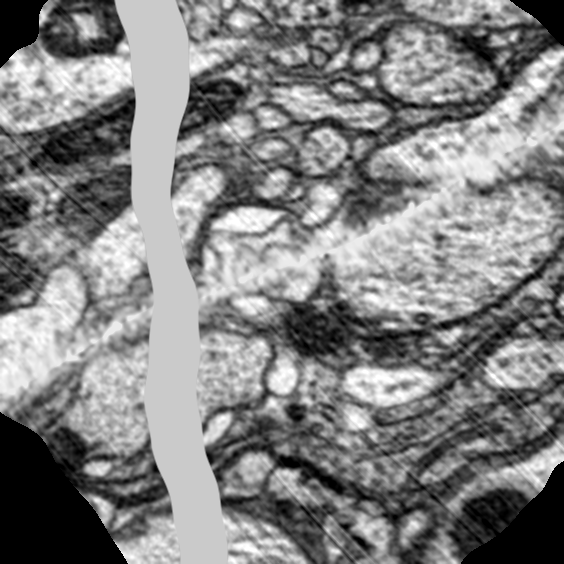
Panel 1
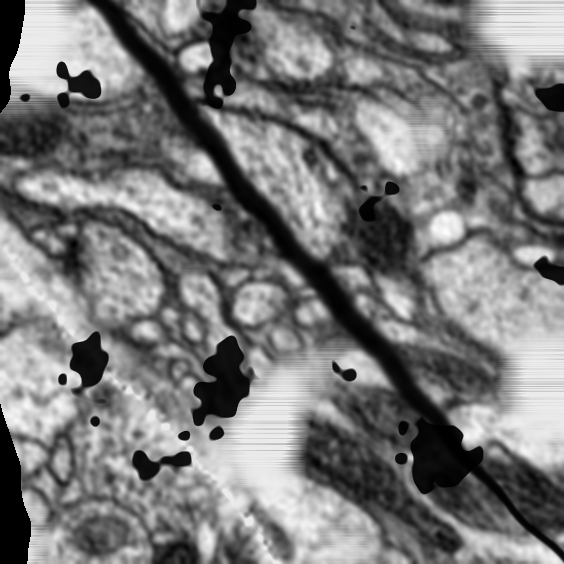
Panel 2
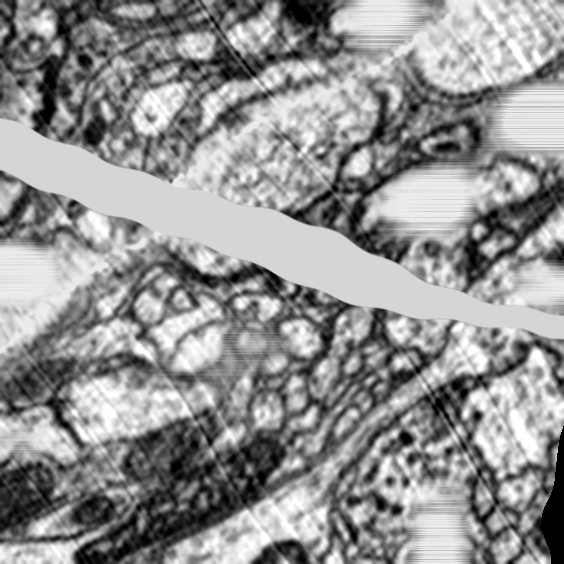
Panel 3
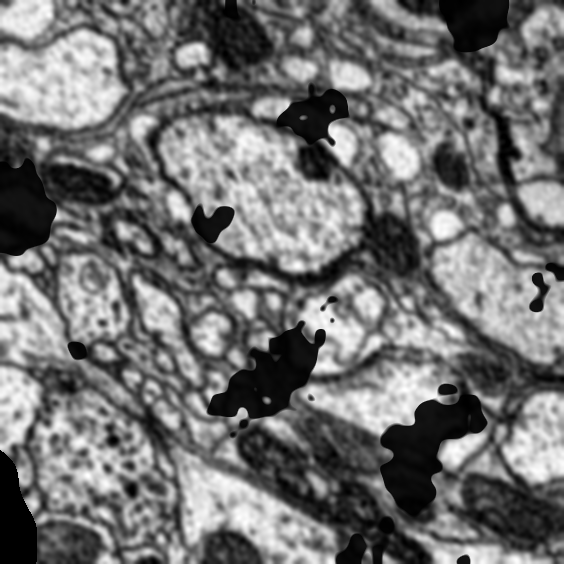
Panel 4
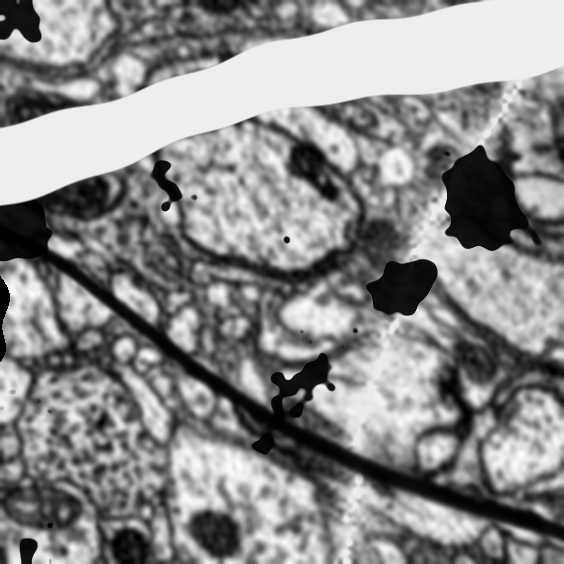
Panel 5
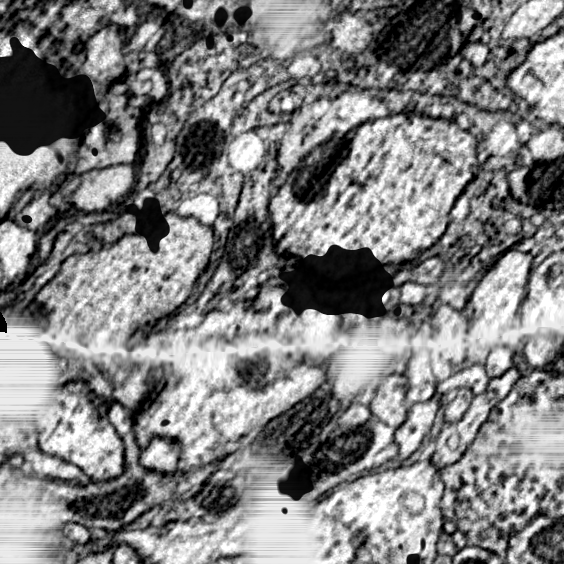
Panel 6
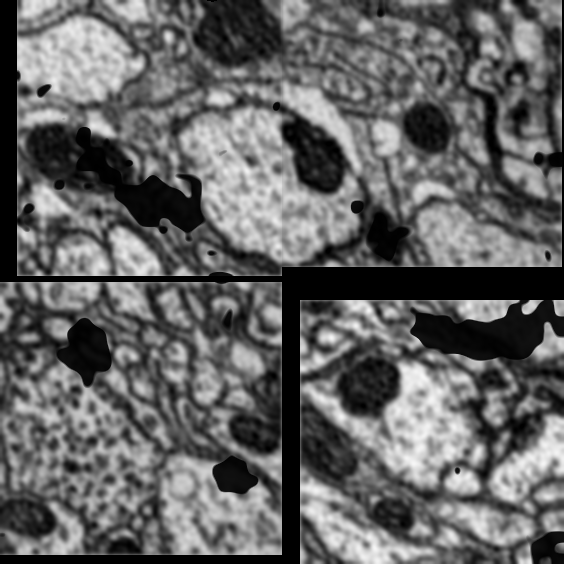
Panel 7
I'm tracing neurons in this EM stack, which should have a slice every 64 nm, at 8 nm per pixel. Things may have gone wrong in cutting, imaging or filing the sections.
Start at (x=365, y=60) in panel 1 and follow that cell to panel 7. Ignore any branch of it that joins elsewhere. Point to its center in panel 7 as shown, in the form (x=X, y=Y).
(x=61, y=328)

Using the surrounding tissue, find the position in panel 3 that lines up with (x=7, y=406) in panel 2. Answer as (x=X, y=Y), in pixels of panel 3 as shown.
(x=539, y=437)

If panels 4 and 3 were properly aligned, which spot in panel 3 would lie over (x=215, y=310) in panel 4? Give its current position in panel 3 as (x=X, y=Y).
(x=300, y=316)

